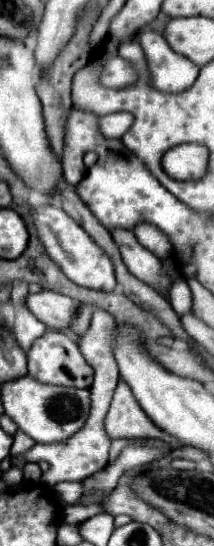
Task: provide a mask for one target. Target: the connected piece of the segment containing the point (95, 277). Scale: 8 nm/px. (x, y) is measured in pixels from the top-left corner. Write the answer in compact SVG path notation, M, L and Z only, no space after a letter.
M46 204L42 208L34 208L32 216L34 216L36 228L38 228L40 242L44 244L48 256L62 268L62 272L72 282L86 286L86 288L94 288L94 290L104 290L104 292L114 290L116 276L114 276L112 260L94 240L90 240L88 232L84 232L84 228L80 228L80 224L76 224L62 208L56 208L50 204Z

